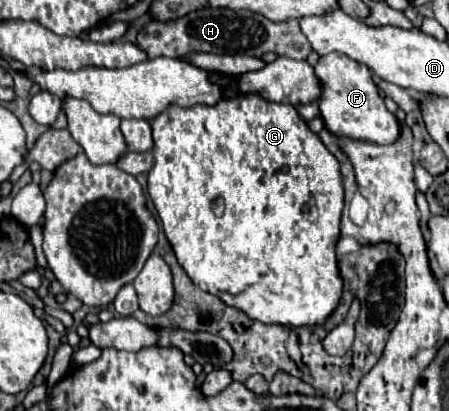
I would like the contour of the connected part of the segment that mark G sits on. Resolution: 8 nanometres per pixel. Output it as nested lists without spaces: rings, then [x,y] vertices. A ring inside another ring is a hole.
[[[236,94],[234,98],[222,98],[214,106],[196,104],[190,108],[168,106],[152,120],[152,138],[154,138],[154,166],[148,172],[148,194],[156,206],[156,212],[162,220],[164,232],[168,242],[174,248],[174,254],[192,282],[222,298],[228,306],[234,306],[246,312],[248,318],[264,322],[264,324],[290,324],[290,326],[314,326],[322,324],[338,306],[342,296],[342,278],[338,274],[338,260],[336,260],[336,242],[340,238],[340,214],[344,208],[344,189],[340,164],[322,144],[320,136],[314,134],[304,118],[292,104],[276,104],[260,94]],[[220,196],[226,202],[226,210],[222,216],[214,216],[210,210],[210,202]]]

